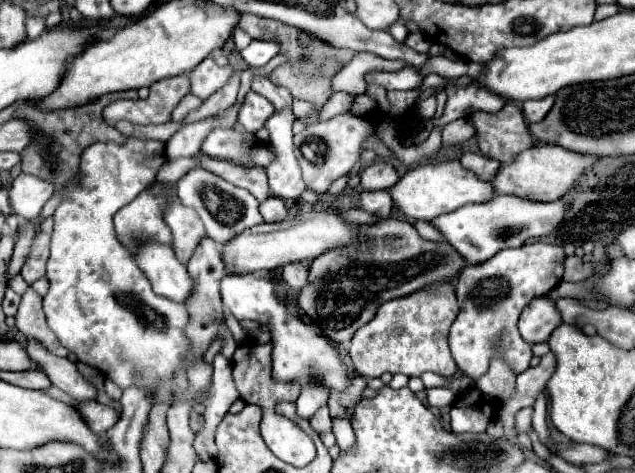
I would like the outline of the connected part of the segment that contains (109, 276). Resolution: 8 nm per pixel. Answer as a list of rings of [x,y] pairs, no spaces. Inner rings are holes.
[[[129,137],[123,145],[117,143],[95,143],[87,147],[81,155],[81,183],[73,191],[69,191],[63,199],[63,203],[57,207],[53,219],[55,229],[51,237],[51,257],[47,263],[47,279],[51,281],[51,289],[43,299],[43,311],[47,315],[49,327],[59,337],[61,345],[77,355],[77,361],[99,369],[109,381],[113,381],[121,389],[139,387],[145,391],[153,403],[177,403],[177,401],[191,401],[191,403],[203,403],[205,393],[211,387],[211,375],[213,365],[205,363],[201,357],[189,357],[191,341],[185,333],[185,327],[189,323],[189,313],[185,305],[173,303],[169,299],[163,299],[151,291],[151,283],[145,277],[145,273],[137,267],[133,255],[125,251],[115,235],[113,229],[113,215],[127,203],[131,203],[145,187],[149,187],[155,181],[155,175],[159,167],[165,163],[165,143],[163,141],[141,141],[135,137]],[[123,303],[135,303],[149,307],[153,317],[141,315],[141,311],[123,309],[129,305]],[[179,369],[185,369],[189,387],[181,393],[173,393],[173,377]]]

